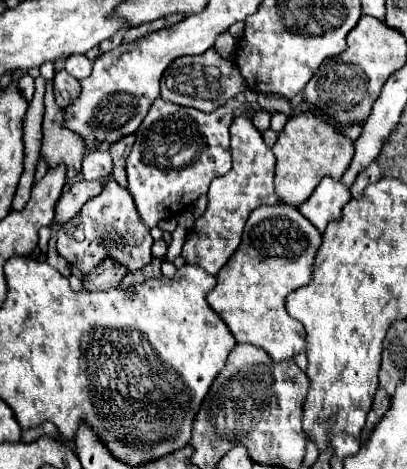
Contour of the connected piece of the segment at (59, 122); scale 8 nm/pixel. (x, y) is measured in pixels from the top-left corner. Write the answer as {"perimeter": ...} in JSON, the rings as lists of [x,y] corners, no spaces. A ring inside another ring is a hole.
{"perimeter":[[[53,80],[45,84],[45,112],[42,122],[42,150],[40,154],[48,160],[50,168],[64,164],[68,178],[74,178],[80,174],[80,162],[90,152],[88,144],[82,136],[76,136],[76,132],[64,128],[64,112],[54,102]]]}

